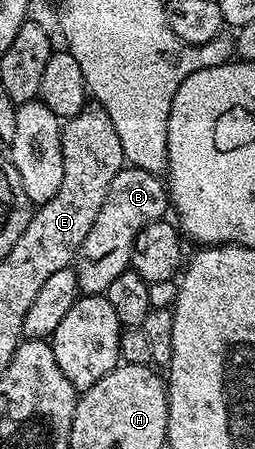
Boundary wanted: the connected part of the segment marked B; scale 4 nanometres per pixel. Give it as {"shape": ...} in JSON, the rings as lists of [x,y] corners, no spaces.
{"shape":[[[131,167],[120,169],[110,183],[110,191],[106,191],[102,211],[98,211],[98,219],[94,219],[90,235],[82,239],[82,247],[76,253],[74,268],[81,294],[107,294],[110,283],[114,283],[118,275],[129,272],[134,239],[138,231],[142,231],[142,227],[150,223],[161,220],[167,214],[164,212],[169,212],[169,209],[168,190],[165,182],[157,174]]]}

